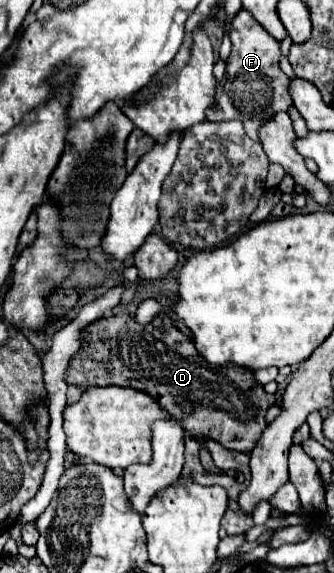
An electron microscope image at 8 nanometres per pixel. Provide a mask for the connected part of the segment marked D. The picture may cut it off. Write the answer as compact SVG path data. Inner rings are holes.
M121 312L119 316L99 318L89 324L83 338L91 340L91 344L83 344L71 358L67 384L127 386L151 394L165 412L179 420L185 434L201 444L201 460L209 472L217 472L205 446L209 440L215 440L225 448L251 452L267 428L261 404L273 404L275 396L263 390L263 384L255 380L253 370L207 364L195 352L189 338L171 324L167 324L165 330L157 330L151 322L137 324L129 312ZM177 400L185 400L191 406L191 412L183 412Z

